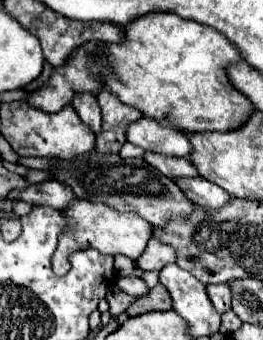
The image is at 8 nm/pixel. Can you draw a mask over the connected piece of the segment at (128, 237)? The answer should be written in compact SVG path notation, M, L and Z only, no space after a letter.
M73 200L61 212L67 220L67 228L59 236L59 246L51 258L53 272L59 276L65 274L65 268L69 268L69 256L77 250L95 248L103 254L111 254L111 256L125 254L131 260L137 260L143 254L143 248L147 246L147 242L151 238L153 226L147 224L147 220L143 220L141 216L135 216L135 214L121 214L105 204L95 204L89 200Z

